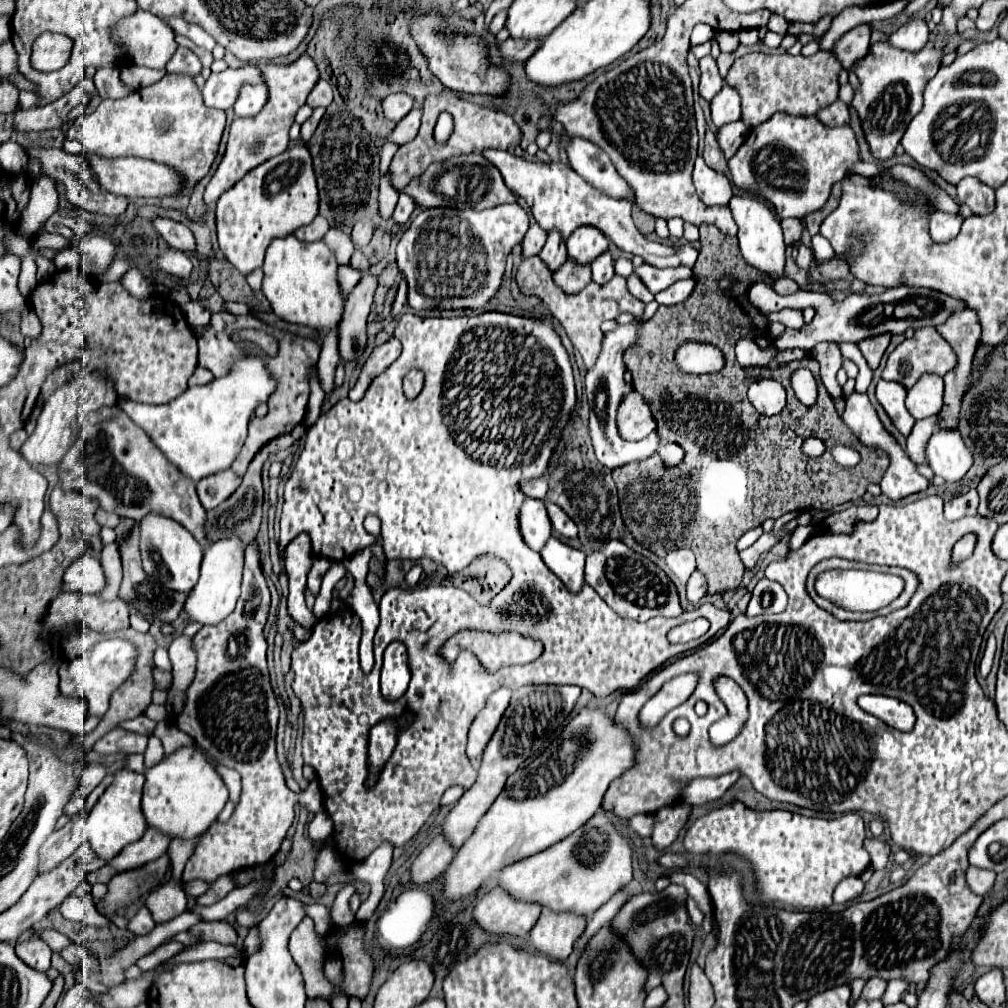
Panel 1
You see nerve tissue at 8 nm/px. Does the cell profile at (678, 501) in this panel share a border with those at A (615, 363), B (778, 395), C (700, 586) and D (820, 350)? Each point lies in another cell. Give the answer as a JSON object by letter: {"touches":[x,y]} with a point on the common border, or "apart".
{"A":{"touches":[637,337]},"B":{"touches":[759,411]},"C":{"touches":[704,577]},"D":{"touches":[820,376]}}

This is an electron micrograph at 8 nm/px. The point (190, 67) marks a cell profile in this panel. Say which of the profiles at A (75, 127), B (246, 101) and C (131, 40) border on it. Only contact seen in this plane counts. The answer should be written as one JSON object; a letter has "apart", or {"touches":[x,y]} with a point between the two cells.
{"A":{"touches":[179,74]},"B":"apart","C":{"touches":[171,57]}}

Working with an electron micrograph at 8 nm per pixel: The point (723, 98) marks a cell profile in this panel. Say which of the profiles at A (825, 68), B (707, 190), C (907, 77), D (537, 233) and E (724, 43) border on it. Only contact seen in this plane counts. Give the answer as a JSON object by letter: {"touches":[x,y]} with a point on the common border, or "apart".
{"A":{"touches":[738,95]},"B":"apart","C":"apart","D":"apart","E":"apart"}

